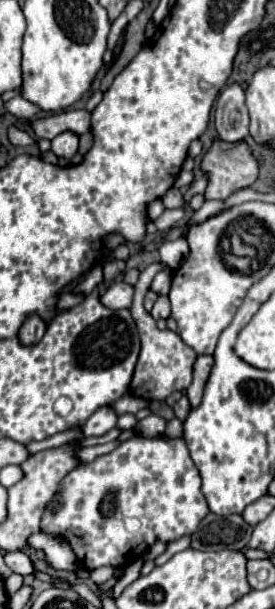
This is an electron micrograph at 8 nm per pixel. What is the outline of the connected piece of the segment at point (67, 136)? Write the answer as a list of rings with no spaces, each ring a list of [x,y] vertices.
[[[65,131],[63,135],[57,135],[57,137],[51,141],[51,151],[53,151],[57,157],[71,159],[71,157],[77,153],[77,141],[79,141],[79,137],[77,137],[73,131]]]

